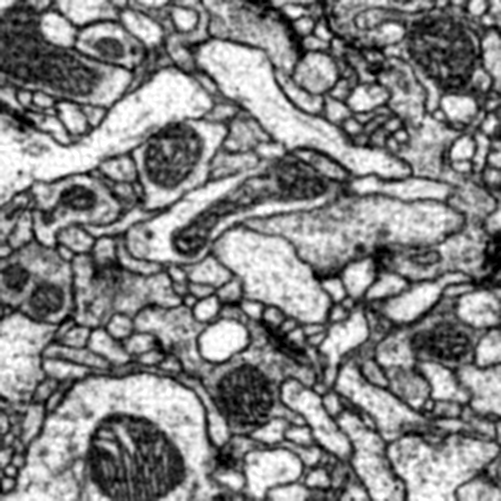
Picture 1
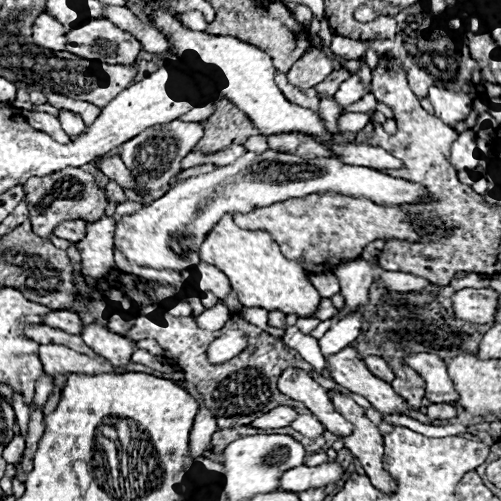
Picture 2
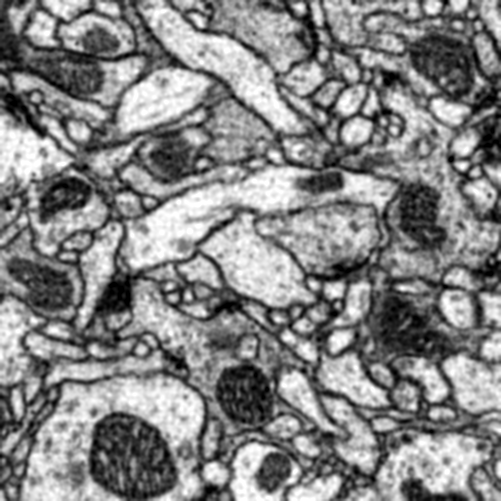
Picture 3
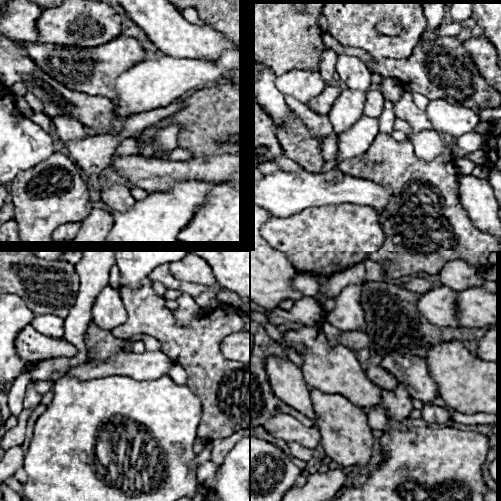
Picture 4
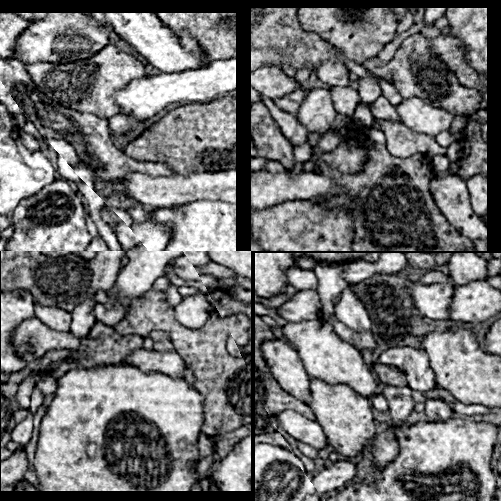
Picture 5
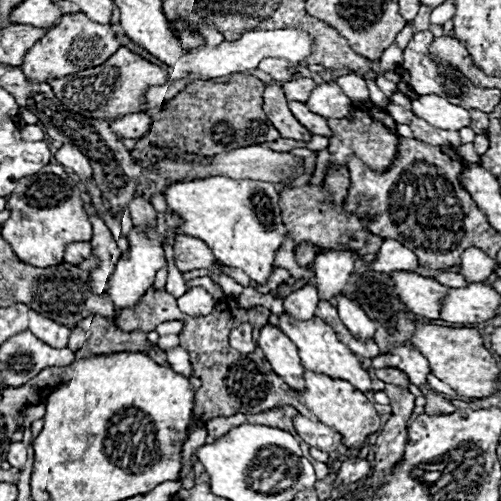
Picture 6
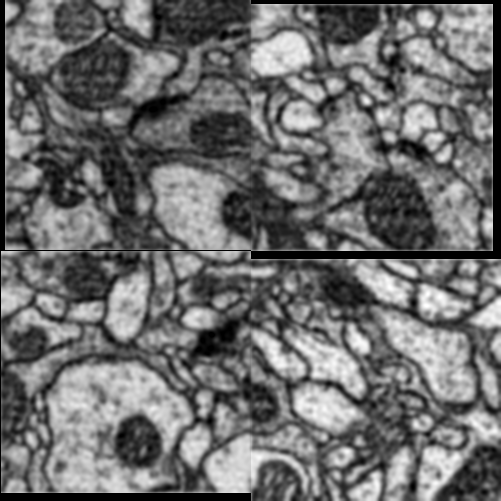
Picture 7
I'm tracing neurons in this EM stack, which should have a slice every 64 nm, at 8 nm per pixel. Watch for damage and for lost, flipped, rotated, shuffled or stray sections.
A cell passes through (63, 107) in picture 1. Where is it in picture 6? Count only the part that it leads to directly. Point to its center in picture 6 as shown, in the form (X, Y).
(68, 156)

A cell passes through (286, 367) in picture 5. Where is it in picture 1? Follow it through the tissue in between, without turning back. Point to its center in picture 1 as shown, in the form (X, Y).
(302, 401)

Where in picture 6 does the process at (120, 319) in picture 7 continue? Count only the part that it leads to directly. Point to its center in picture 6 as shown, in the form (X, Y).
(136, 271)

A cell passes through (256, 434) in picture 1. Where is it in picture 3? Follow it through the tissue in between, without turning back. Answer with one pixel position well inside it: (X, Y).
(284, 427)

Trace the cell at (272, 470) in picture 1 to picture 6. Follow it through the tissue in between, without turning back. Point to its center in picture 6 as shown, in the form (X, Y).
(225, 463)

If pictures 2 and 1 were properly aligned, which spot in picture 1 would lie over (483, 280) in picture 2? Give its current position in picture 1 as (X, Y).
(475, 282)

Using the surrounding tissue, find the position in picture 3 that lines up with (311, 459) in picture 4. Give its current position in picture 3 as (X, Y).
(316, 459)

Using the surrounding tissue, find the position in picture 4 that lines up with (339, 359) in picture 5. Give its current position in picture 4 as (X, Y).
(335, 365)

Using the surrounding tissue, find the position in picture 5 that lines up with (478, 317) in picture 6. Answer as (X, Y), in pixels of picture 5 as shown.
(478, 315)

